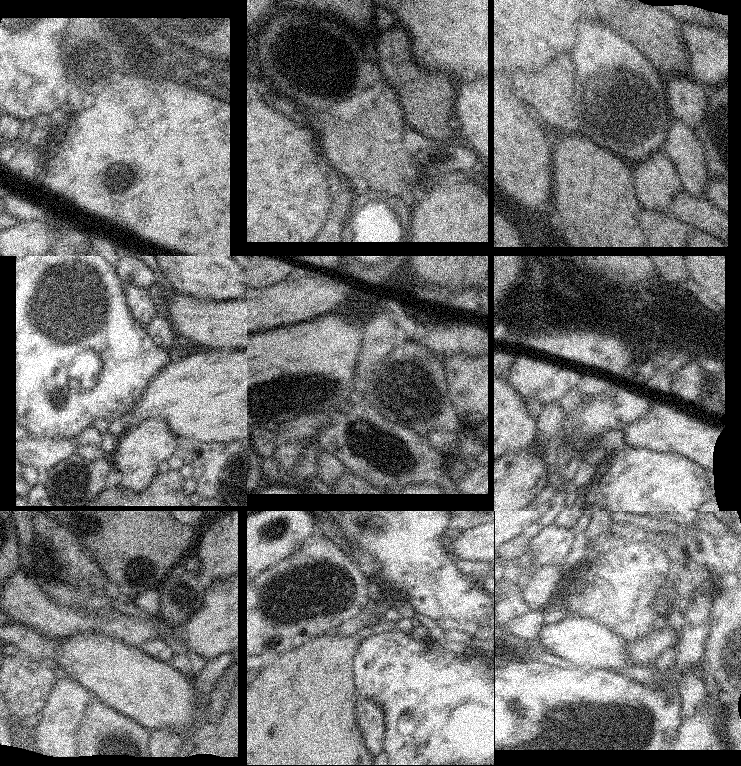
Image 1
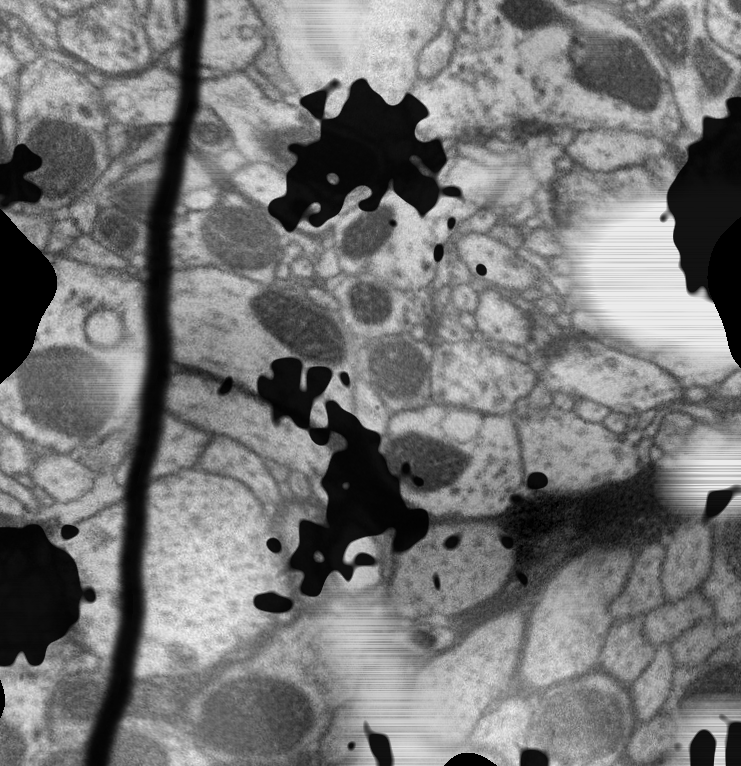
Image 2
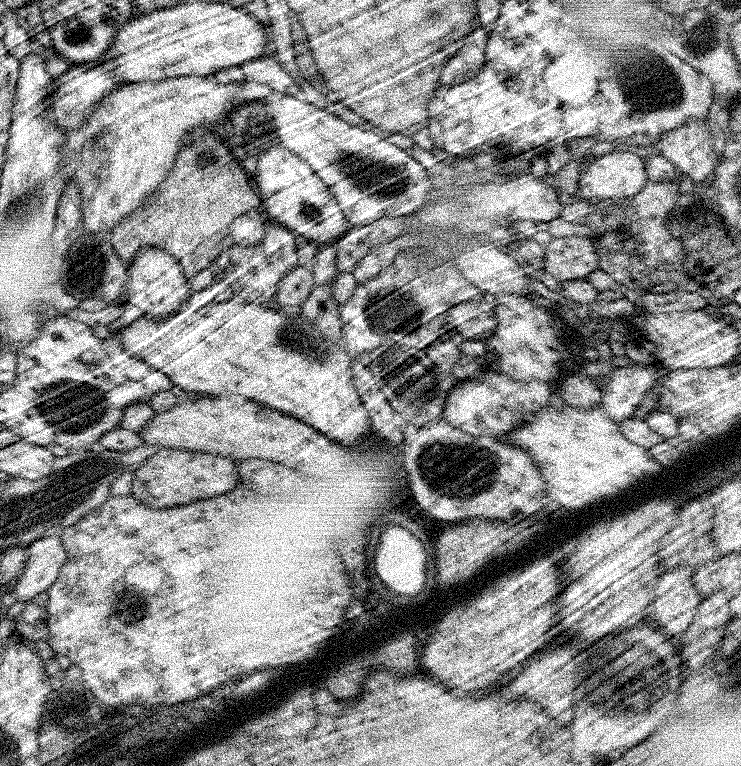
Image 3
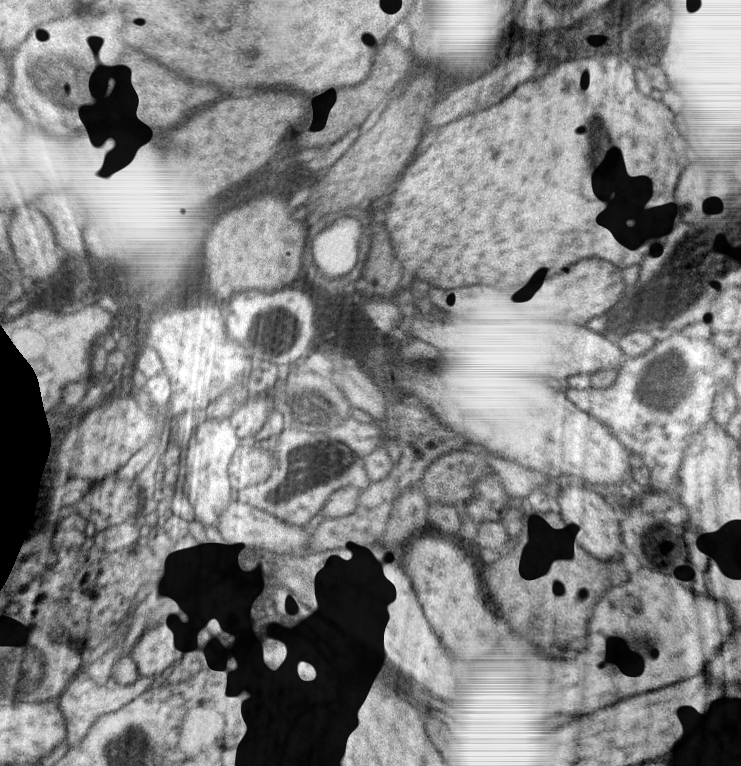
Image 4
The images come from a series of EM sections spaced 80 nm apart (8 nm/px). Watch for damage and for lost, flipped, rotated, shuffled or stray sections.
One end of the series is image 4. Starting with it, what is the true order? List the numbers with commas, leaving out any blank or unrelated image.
4, 3, 1, 2

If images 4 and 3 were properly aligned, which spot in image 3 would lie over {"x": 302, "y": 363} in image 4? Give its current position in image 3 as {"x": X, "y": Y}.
{"x": 414, "y": 422}

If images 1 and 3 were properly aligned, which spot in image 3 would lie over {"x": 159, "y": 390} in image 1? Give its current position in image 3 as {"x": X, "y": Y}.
{"x": 167, "y": 354}

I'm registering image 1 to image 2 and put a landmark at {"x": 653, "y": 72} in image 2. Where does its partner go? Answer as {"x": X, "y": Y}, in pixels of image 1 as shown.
{"x": 643, "y": 738}

